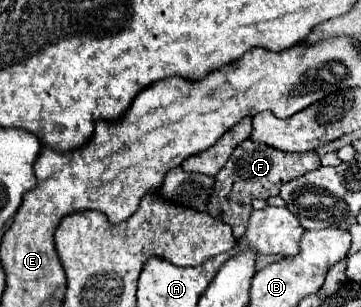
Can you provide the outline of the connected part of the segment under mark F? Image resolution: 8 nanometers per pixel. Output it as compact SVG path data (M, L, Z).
M245 140L233 150L227 164L215 176L215 186L213 194L209 196L207 212L213 214L213 218L229 224L233 228L233 236L239 240L245 232L251 212L251 206L245 206L247 202L251 202L253 198L277 196L285 182L317 168L321 168L321 158L317 152L283 152L261 142Z

